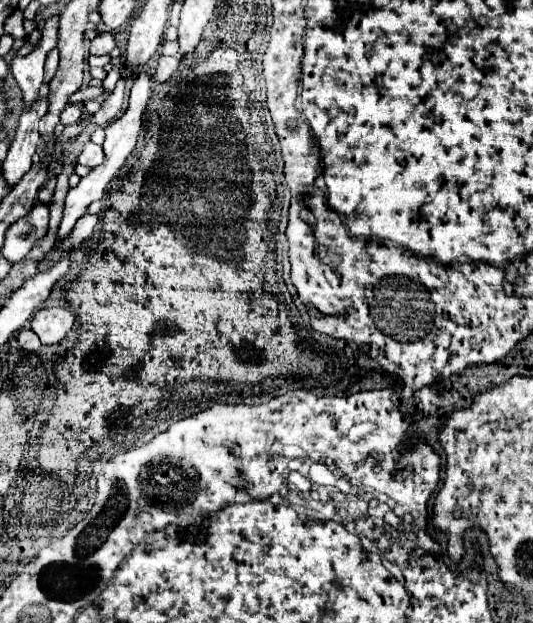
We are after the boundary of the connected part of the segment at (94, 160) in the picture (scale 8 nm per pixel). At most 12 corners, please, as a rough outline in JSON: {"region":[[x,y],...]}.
{"region":[[87,143],[77,159],[79,165],[95,169],[103,161],[103,149]]}

